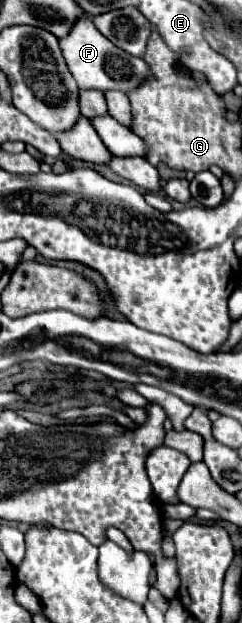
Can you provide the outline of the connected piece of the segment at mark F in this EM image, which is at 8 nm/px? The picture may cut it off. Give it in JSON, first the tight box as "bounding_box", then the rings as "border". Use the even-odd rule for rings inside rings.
{"bounding_box":[60,16,148,92],"border":[[[80,16],[70,28],[66,38],[60,38],[60,50],[66,60],[66,66],[80,88],[96,88],[96,90],[122,90],[128,92],[142,84],[148,76],[148,66],[142,58],[130,56],[128,52],[116,48],[108,38],[104,38],[88,16]]]}

